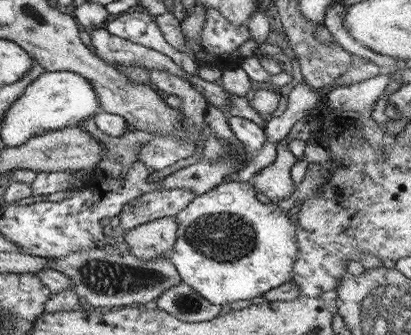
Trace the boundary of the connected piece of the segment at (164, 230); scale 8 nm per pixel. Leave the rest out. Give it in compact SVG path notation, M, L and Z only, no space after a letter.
M161 217L122 233L121 240L138 258L153 260L173 249L178 230L178 217Z

